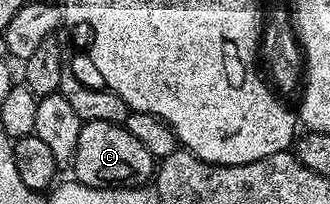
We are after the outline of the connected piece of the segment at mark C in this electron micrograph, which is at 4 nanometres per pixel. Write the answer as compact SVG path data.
M95 120L82 125L79 132L79 144L71 163L72 177L85 186L111 186L122 184L145 184L154 177L155 159L124 125L116 122Z

